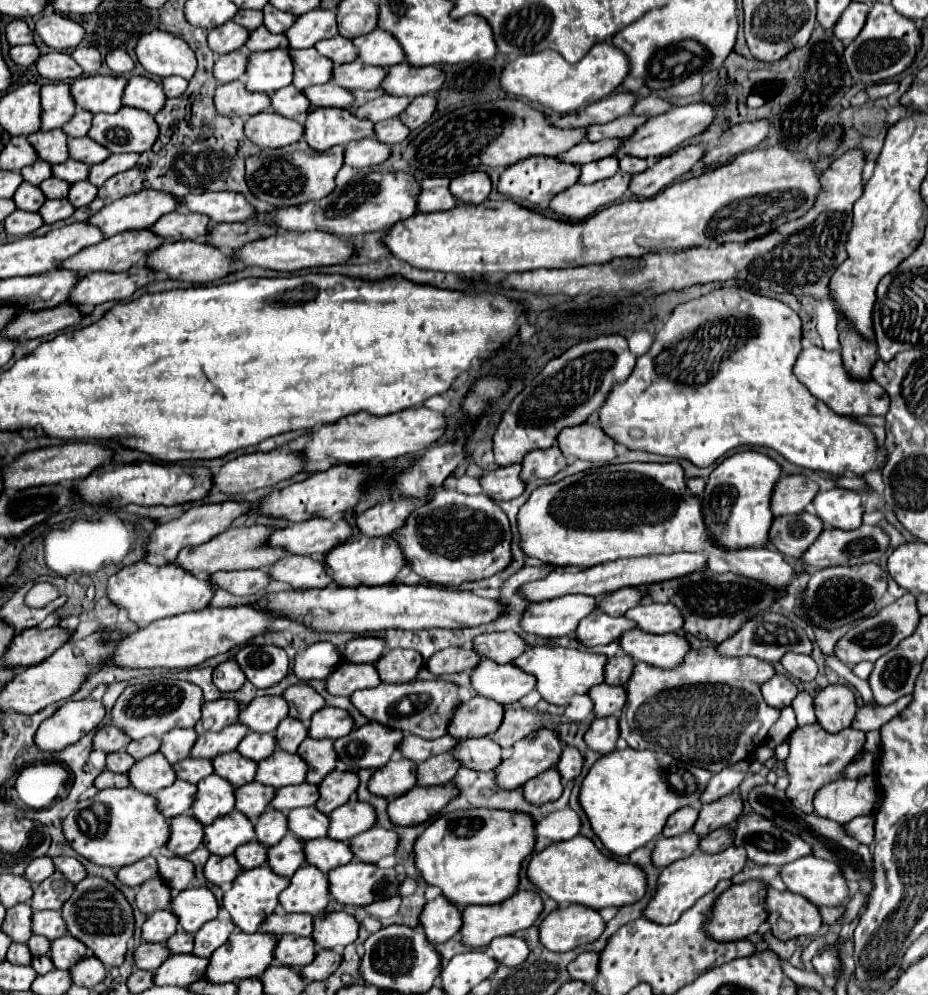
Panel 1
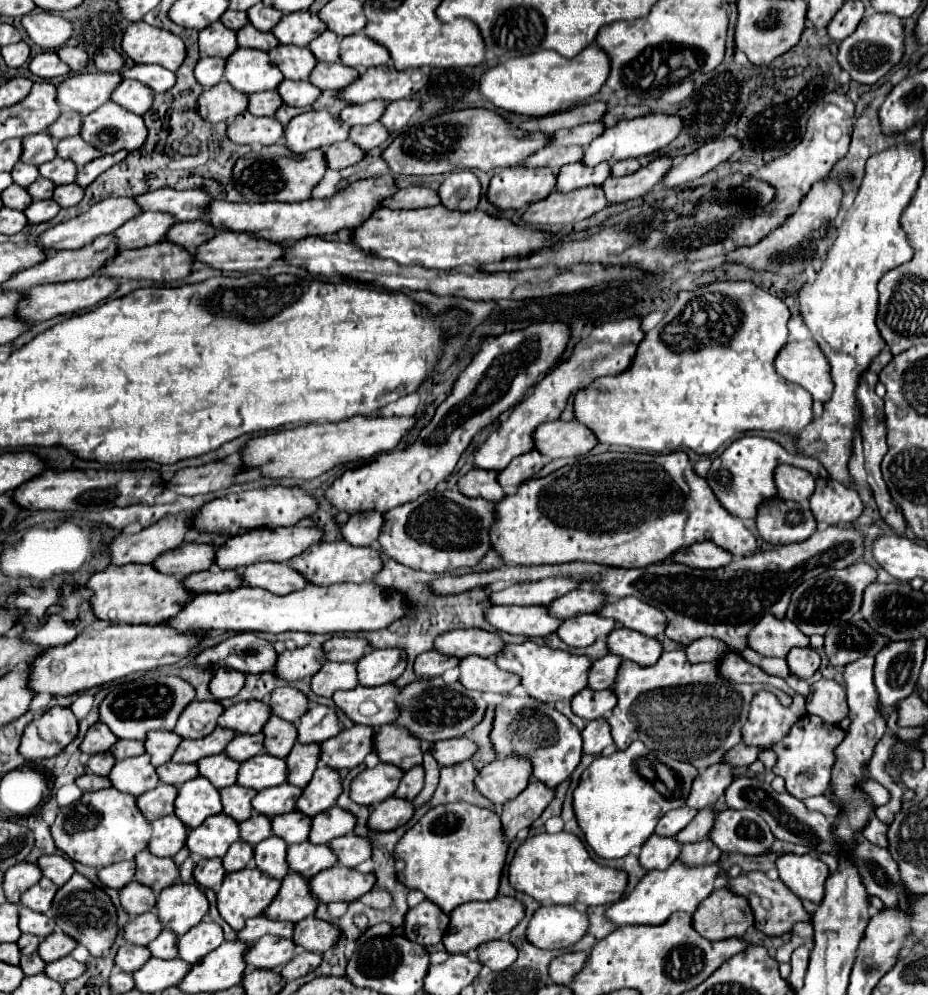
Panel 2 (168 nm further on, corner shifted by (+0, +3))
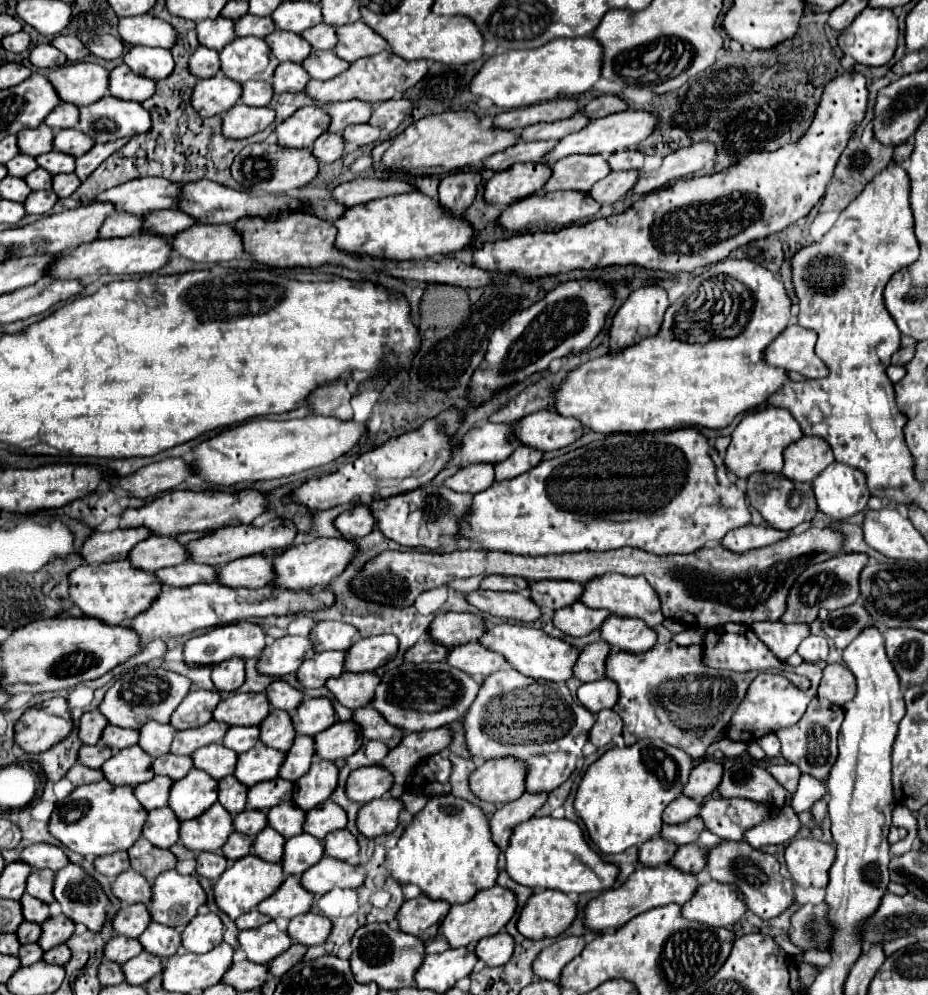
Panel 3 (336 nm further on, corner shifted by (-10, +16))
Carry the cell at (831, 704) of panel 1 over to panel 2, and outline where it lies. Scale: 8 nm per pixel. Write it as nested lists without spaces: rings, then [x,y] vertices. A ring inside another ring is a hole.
[[[818,679],[810,687],[810,695],[806,697],[806,711],[818,715],[822,721],[840,723],[848,715],[846,691],[840,683],[830,679]]]

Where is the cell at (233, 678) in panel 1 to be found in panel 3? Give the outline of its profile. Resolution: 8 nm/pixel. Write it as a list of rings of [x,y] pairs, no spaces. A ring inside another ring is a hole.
[[[224,660],[212,668],[212,682],[216,690],[234,692],[244,684],[244,660]]]

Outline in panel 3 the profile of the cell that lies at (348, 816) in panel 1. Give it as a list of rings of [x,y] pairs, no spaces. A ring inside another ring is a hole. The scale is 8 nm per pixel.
[[[326,800],[324,804],[320,804],[318,808],[312,808],[310,812],[306,812],[306,820],[304,820],[304,832],[318,840],[324,840],[324,836],[332,830],[340,830],[346,826],[346,812],[334,804],[332,800]]]

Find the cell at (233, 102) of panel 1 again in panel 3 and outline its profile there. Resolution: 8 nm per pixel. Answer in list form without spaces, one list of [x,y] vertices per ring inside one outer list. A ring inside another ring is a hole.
[[[218,72],[212,78],[198,80],[198,84],[192,90],[190,104],[202,118],[210,118],[224,114],[228,108],[232,108],[240,100],[240,94],[242,86],[234,84],[234,80]]]

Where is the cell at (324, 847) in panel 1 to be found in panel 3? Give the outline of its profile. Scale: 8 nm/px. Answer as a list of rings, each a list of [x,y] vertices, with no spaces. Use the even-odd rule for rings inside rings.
[[[298,834],[284,842],[282,870],[286,876],[300,876],[304,870],[314,866],[324,856],[324,846],[318,838]]]

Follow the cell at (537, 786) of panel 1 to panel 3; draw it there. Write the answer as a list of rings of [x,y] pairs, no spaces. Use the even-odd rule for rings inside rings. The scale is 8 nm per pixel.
[[[524,792],[522,798],[500,806],[494,816],[490,818],[490,834],[494,844],[498,844],[498,848],[504,852],[510,840],[510,832],[516,824],[530,820],[536,810],[546,802],[548,794],[528,794]]]

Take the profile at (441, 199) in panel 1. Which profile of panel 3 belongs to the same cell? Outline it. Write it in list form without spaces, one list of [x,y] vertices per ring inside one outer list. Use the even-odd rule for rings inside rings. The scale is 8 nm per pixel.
[[[356,178],[344,184],[338,184],[332,190],[332,200],[344,204],[346,208],[356,206],[356,204],[364,204],[376,198],[384,198],[390,194],[404,194],[404,192],[412,192],[414,188],[408,182],[402,180],[380,180],[380,178]]]

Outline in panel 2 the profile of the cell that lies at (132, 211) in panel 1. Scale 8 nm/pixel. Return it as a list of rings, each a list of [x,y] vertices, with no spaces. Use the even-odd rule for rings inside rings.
[[[108,197],[96,205],[92,205],[86,213],[80,213],[78,217],[74,219],[68,219],[48,231],[44,231],[36,243],[44,249],[78,249],[78,247],[84,247],[88,245],[92,239],[100,237],[100,235],[106,235],[106,233],[114,233],[120,225],[124,225],[124,221],[130,221],[132,217],[140,215],[142,209],[140,205],[136,205],[136,199],[134,197]]]

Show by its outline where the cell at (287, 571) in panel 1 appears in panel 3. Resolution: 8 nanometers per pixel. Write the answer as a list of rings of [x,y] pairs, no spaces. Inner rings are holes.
[[[262,554],[238,558],[218,568],[218,584],[230,588],[262,588],[274,578],[274,568]]]

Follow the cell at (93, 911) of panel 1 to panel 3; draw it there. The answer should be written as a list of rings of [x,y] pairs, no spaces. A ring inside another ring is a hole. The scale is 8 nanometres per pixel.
[[[68,864],[54,876],[54,898],[60,902],[62,912],[82,922],[90,930],[100,930],[106,920],[108,898],[100,884],[90,878],[80,866]]]

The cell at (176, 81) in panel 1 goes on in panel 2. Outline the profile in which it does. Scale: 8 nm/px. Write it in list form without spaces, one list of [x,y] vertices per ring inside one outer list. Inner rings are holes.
[[[136,65],[132,69],[122,71],[124,79],[138,79],[140,83],[148,85],[154,93],[164,93],[176,85],[176,75],[160,65]]]

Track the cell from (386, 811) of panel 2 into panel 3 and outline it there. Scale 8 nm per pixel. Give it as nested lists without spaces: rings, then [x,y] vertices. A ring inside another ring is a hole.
[[[378,798],[370,804],[364,804],[358,810],[356,828],[360,834],[368,838],[376,838],[382,834],[390,834],[398,826],[398,814],[402,812],[402,800],[394,798]]]

